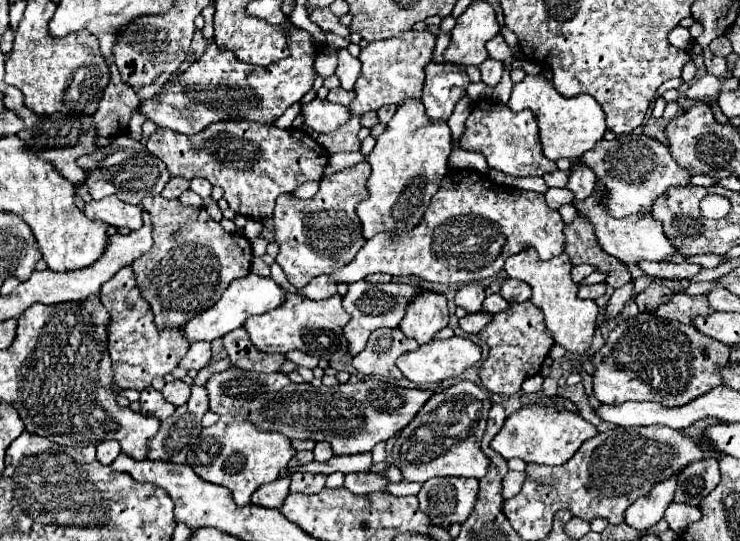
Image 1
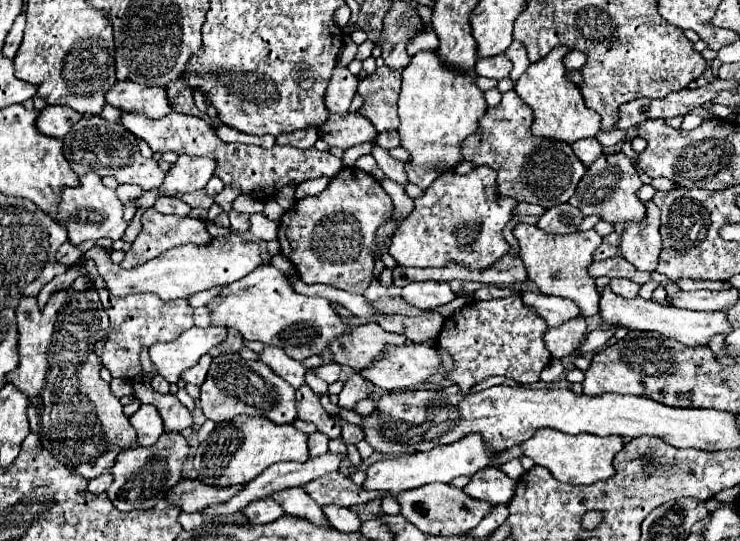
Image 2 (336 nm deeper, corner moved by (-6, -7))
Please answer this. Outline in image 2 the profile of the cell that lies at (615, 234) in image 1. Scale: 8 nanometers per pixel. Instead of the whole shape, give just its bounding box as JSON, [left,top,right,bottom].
[569,155,647,223]

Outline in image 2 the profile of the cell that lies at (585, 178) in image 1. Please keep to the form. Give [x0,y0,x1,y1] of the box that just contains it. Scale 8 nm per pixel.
[571,137,603,167]

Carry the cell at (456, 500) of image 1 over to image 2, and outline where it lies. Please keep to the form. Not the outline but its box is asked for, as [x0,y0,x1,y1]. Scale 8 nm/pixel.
[463,467,515,503]

